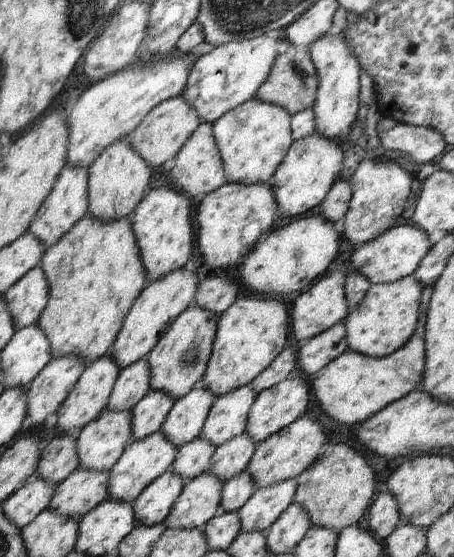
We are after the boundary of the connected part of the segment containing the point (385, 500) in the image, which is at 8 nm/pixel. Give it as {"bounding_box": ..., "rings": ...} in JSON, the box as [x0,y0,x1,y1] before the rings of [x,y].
{"bounding_box":[368,492,400,540],"rings":[[[384,492],[370,505],[368,525],[378,540],[386,540],[400,525],[400,520],[398,505],[392,495]]]}

